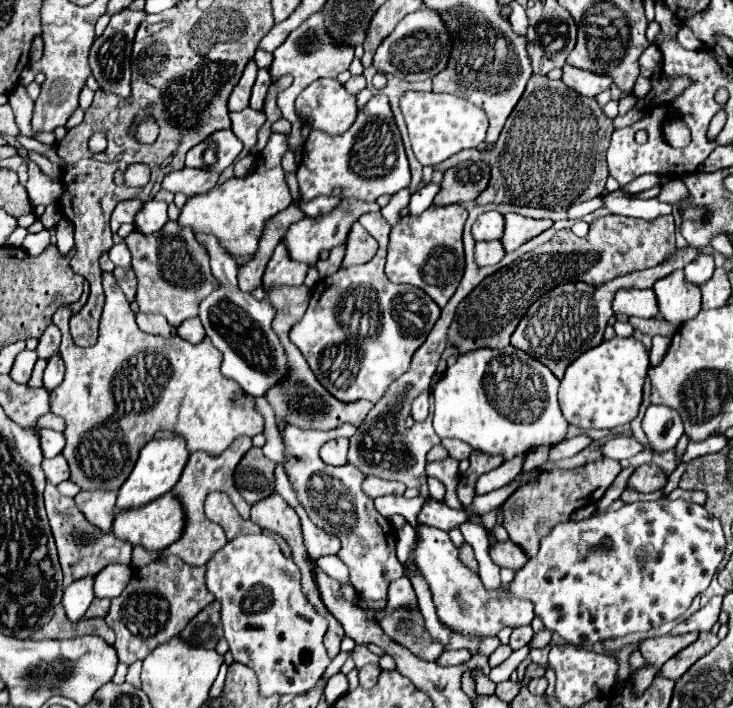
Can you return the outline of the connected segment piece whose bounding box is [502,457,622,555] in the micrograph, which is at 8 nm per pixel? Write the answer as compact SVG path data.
M602 459L594 463L586 463L584 467L576 467L572 471L562 471L562 469L552 469L542 473L542 479L536 483L528 483L528 487L522 487L516 491L516 495L510 495L508 501L504 503L504 521L502 525L506 527L510 539L518 543L528 555L536 555L540 539L552 531L554 525L564 523L570 519L570 513L596 503L604 491L612 485L616 475L620 473L620 463L612 459Z

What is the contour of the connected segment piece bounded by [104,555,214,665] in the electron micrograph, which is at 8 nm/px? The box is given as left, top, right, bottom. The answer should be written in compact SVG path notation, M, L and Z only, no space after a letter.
M174 555L160 563L142 567L132 575L126 591L112 599L110 611L104 617L116 633L114 647L118 651L118 659L126 665L144 659L156 647L176 637L188 621L212 601L212 593L204 587L204 567L188 567Z

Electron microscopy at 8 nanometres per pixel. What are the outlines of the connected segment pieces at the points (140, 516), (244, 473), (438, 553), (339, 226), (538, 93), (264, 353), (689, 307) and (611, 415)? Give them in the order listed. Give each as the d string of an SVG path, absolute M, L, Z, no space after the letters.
M168 493L168 495L162 495L160 499L152 501L148 507L120 511L114 519L112 533L118 539L128 541L132 545L142 545L148 551L162 551L164 547L168 547L170 543L174 543L180 537L182 527L184 527L184 511L180 511L180 503L176 503L174 495Z
M252 447L234 471L238 493L252 505L274 491L274 463L262 455L262 449Z
M418 525L418 543L416 543L416 565L422 571L424 579L430 585L432 599L436 603L436 613L440 621L444 621L452 631L462 631L466 635L498 635L502 627L520 627L520 625L530 625L534 619L532 603L524 599L516 599L512 595L504 595L502 587L488 591L480 577L472 573L468 567L464 567L458 559L458 549L450 541L448 533L428 527L428 525Z
M344 199L344 201L340 203L340 207L338 207L336 211L332 211L332 213L328 213L328 215L324 215L324 217L316 217L316 219L304 217L302 221L292 223L292 225L288 227L288 231L286 231L284 237L282 237L282 243L286 245L290 259L308 265L308 273L306 273L306 281L304 281L306 287L312 289L312 287L316 285L316 281L320 279L318 269L316 269L316 263L318 263L318 259L320 259L320 251L322 251L322 249L332 249L332 247L336 247L336 245L346 243L346 237L348 237L350 227L358 221L360 215L364 215L364 213L368 213L368 211L380 211L378 203L360 203L358 199Z
M534 75L490 151L466 149L433 169L445 172L468 159L484 161L492 167L492 177L488 187L476 197L478 205L508 203L566 211L570 205L604 193L608 177L606 149L612 131L612 119L602 113L602 107L592 97L572 95L562 81Z
M202 235L202 241L206 241L212 275L218 279L218 289L214 289L200 303L198 317L206 329L206 335L212 339L214 347L218 347L224 355L222 375L234 379L246 393L262 397L268 391L268 387L274 387L286 375L288 369L284 349L280 347L280 341L270 327L274 319L272 305L268 301L258 301L252 295L242 293L236 281L238 273L236 261L216 243L216 239Z
M682 271L660 279L654 285L660 315L674 327L682 327L700 311L700 289L686 283Z
M614 337L582 353L568 365L558 391L566 421L582 429L612 429L630 423L638 415L648 365L648 351L634 337Z

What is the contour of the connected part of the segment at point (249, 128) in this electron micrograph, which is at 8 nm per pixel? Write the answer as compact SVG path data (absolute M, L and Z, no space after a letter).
M246 107L238 113L232 113L230 119L232 119L234 135L242 141L246 151L252 151L256 147L256 141L258 141L258 131L266 121L264 111L256 111L252 107Z

